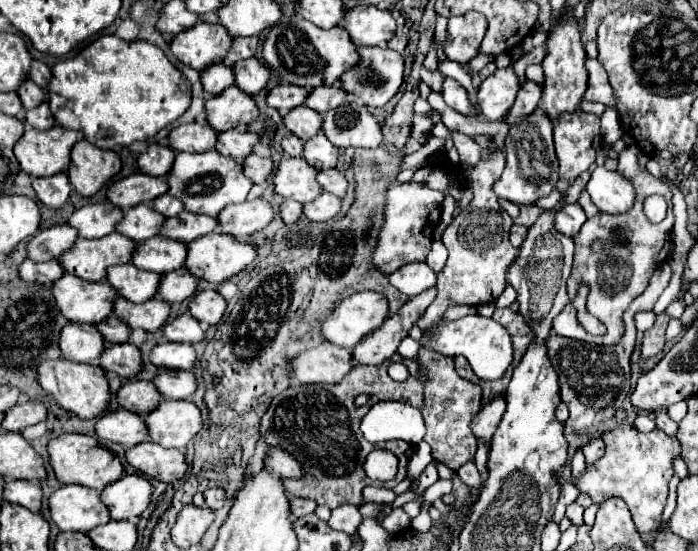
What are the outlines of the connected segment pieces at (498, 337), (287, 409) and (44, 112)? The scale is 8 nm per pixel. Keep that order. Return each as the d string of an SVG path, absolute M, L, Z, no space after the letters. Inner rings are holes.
M464 316L458 320L440 320L440 324L436 326L438 330L428 330L422 334L422 338L418 340L420 346L426 346L434 352L440 352L444 356L466 356L474 374L478 374L478 378L484 380L498 380L502 378L502 374L506 372L506 368L512 362L512 344L510 344L510 335L506 332L506 328L494 321L492 318L484 318L484 316Z
M400 354L390 358L392 362L404 362L410 370L410 376L404 382L394 382L388 376L388 366L392 362L384 362L380 366L364 366L358 364L350 374L338 384L298 384L280 392L268 412L260 420L260 438L268 450L280 448L298 458L306 474L302 478L286 478L284 486L290 496L310 498L328 508L336 508L340 504L356 504L360 506L362 488L374 484L364 472L364 460L374 450L374 444L366 442L360 432L362 416L374 404L368 402L362 408L354 408L354 398L358 394L372 394L370 400L402 400L402 402L424 402L424 386L418 380L418 364L414 360L402 360Z
M46 100L40 106L36 106L34 110L26 112L26 124L30 124L32 128L38 128L38 130L46 130L46 128L52 128L56 124Z

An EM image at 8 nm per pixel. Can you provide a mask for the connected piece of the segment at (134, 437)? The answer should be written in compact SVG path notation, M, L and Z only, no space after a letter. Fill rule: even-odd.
M124 408L106 412L104 416L100 416L96 422L96 436L128 448L140 442L146 442L150 438L144 420L138 414Z

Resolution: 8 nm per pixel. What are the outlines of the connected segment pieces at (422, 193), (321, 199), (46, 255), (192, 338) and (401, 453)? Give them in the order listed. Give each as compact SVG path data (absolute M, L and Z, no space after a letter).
M416 182L394 184L388 188L386 202L384 202L384 224L372 254L372 264L382 274L392 274L404 264L426 260L432 244L432 232L440 222L442 200L444 200L442 192L430 190L428 186Z
M322 192L316 198L316 202L304 204L304 214L308 220L326 222L326 220L332 220L340 212L340 204L342 204L342 198L328 194L328 192Z
M68 224L50 226L50 228L38 232L38 234L26 244L28 258L34 260L34 262L54 260L54 258L58 258L64 250L72 248L72 244L76 242L76 238L78 238L78 232L72 230L72 226L68 226Z
M182 314L182 316L166 322L166 326L162 326L162 336L170 342L194 344L204 338L204 330L196 322L196 318L192 318L190 314Z
M390 440L390 442L386 444L386 448L398 458L398 466L408 464L408 460L410 460L412 454L414 454L414 446L410 446L408 442L402 442L402 440Z

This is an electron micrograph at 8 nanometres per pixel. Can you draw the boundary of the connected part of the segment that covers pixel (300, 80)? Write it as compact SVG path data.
M294 14L286 24L270 28L266 40L262 42L262 58L278 80L308 90L318 86L334 86L340 80L340 76L352 66L356 66L360 60L356 46L352 44L350 36L342 26L324 30L304 20L300 14Z

